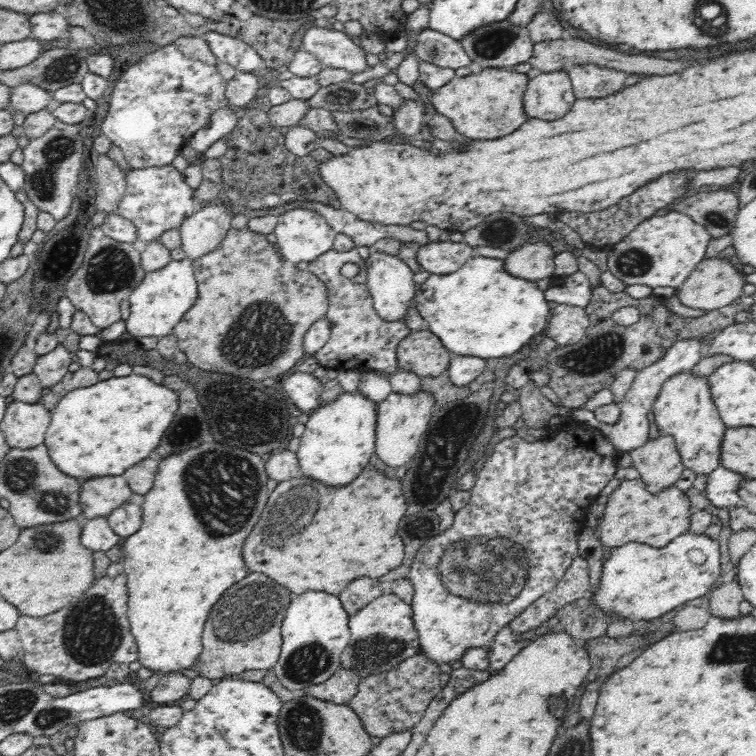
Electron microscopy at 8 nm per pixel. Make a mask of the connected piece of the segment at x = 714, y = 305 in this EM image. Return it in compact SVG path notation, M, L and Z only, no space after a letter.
M704 259L679 287L679 302L704 312L726 307L743 293L743 275L729 260Z

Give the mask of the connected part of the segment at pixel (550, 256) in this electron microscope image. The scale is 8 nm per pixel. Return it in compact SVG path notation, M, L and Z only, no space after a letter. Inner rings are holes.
M524 243L508 254L503 265L510 275L536 282L552 275L555 255L556 253L550 244Z

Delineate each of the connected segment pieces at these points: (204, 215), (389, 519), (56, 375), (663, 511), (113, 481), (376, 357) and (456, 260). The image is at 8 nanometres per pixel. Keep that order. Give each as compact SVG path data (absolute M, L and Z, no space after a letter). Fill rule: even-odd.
M206 204L192 213L180 226L182 250L191 261L214 252L232 229L232 215L224 204Z
M366 467L348 486L330 488L298 475L279 482L269 498L260 522L246 538L244 562L250 572L266 574L288 588L293 596L308 590L338 595L355 578L378 579L402 564L404 542L396 530L408 506L398 478L392 480L382 472ZM306 514L314 514L308 526ZM294 534L298 536L288 540L282 548L270 546L268 536L288 538Z
M58 345L49 354L38 358L34 373L38 375L44 389L56 386L69 372L69 366L73 364L72 355L63 345Z
M641 479L624 480L608 497L603 515L598 517L595 532L605 549L631 542L662 548L689 530L692 511L688 497L677 487L671 486L658 494L652 494Z
M123 475L83 481L79 496L82 520L107 517L120 505L128 503L132 493Z
M333 248L315 258L308 270L315 274L326 286L329 294L329 310L325 316L332 326L328 344L314 354L315 359L325 369L336 371L384 371L392 375L398 369L397 347L411 331L404 321L388 323L378 316L367 285L366 260L360 257L356 248L348 252L336 252ZM344 264L358 264L359 272L348 278L340 269Z
M435 241L422 245L417 259L421 270L426 270L431 275L449 275L462 268L474 256L475 249L463 241Z

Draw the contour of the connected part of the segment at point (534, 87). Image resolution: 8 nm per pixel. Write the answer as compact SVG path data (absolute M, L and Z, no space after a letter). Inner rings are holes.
M566 70L541 73L529 80L524 110L530 118L558 120L572 110L576 97Z

